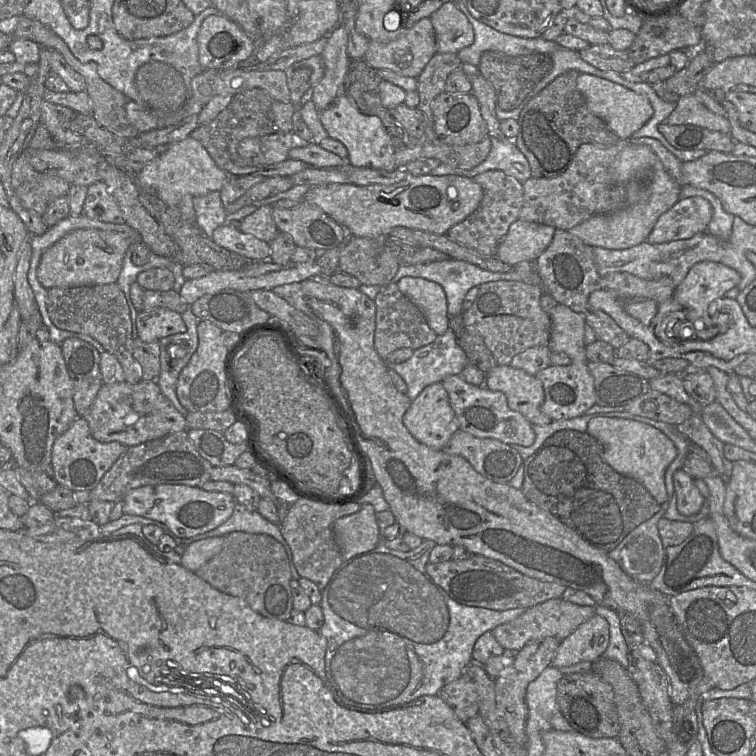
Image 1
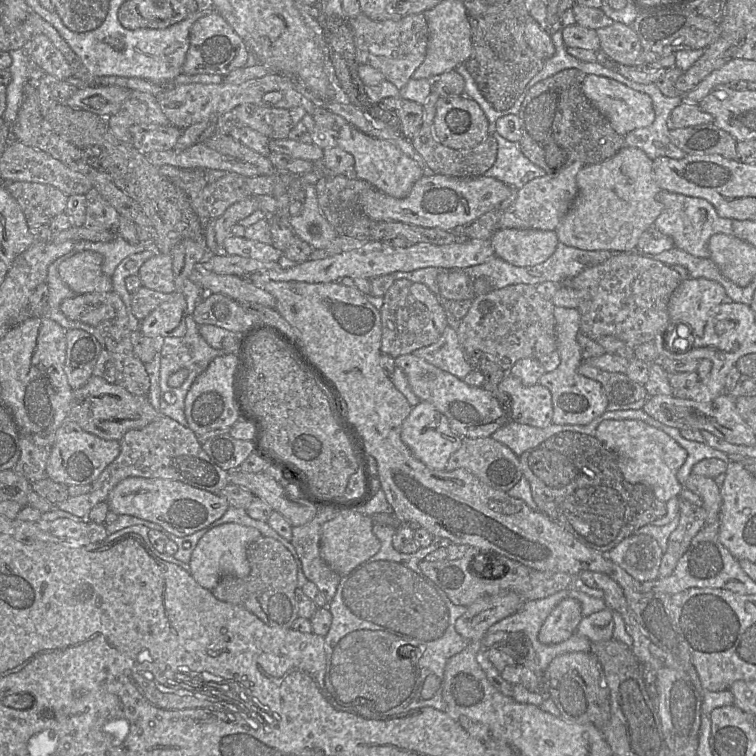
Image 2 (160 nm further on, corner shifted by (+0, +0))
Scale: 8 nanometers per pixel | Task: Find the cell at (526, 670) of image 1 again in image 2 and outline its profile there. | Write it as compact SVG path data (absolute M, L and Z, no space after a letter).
M566 598L559 602L546 618L539 631L538 640L546 645L565 641L576 633L582 618L579 601Z

